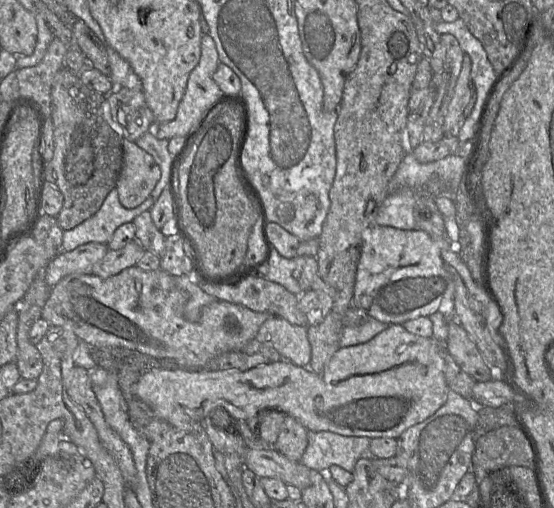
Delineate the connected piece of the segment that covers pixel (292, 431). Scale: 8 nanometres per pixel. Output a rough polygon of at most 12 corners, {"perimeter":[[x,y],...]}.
{"perimeter":[[286,416],[273,448],[301,462],[308,430]]}

